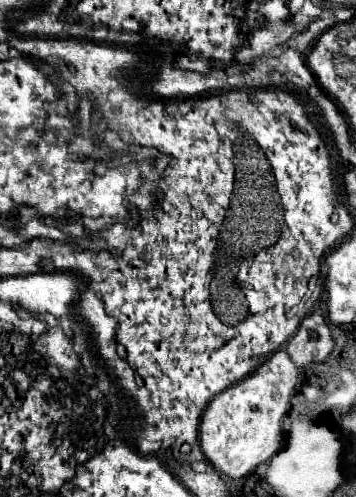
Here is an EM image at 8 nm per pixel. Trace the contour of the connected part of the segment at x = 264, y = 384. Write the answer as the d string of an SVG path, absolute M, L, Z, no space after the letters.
M276 350L256 372L212 398L202 414L200 448L218 472L230 478L242 478L280 450L280 420L288 410L290 396L296 391L298 377L298 368L288 352Z

